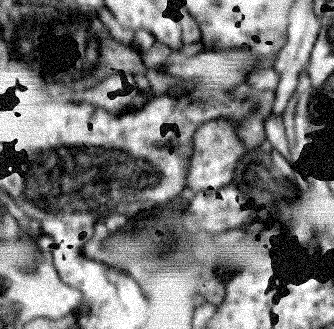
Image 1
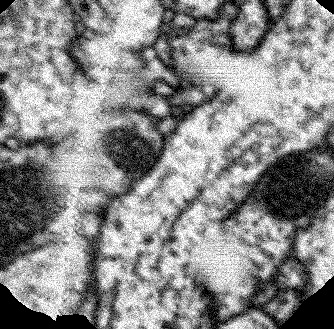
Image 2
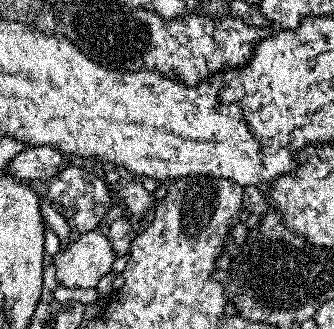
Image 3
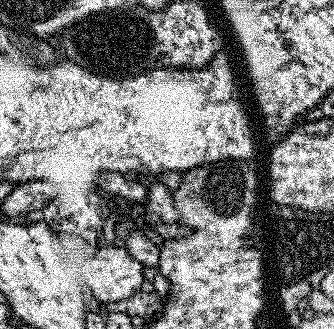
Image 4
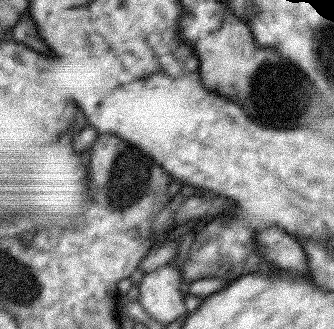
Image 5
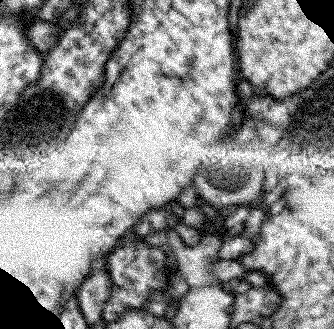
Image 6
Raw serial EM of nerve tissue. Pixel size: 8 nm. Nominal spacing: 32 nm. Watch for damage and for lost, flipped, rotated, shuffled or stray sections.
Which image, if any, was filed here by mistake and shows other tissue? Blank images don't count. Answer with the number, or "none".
1

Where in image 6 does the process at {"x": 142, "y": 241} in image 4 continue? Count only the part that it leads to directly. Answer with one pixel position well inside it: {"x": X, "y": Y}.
{"x": 225, "y": 269}

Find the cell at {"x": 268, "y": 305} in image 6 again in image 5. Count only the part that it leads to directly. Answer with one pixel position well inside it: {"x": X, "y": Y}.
{"x": 134, "y": 310}

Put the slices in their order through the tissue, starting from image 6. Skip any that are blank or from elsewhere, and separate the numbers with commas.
6, 2, 4, 5, 3

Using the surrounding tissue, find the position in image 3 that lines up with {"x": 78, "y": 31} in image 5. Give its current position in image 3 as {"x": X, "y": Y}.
{"x": 324, "y": 111}

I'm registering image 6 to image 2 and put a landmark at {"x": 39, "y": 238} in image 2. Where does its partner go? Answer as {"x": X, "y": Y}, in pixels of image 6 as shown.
{"x": 293, "y": 106}

